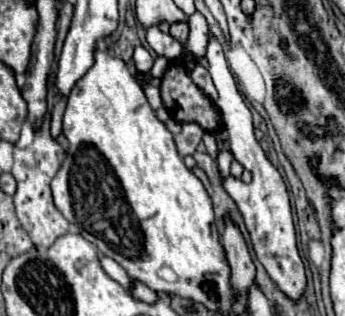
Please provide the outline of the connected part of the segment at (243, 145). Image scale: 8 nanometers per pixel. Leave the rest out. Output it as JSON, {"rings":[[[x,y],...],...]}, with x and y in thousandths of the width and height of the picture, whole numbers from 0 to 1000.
{"rings":[[[609,111],[603,142],[597,142],[597,187],[603,187],[603,225],[614,237],[614,256],[632,282],[632,358],[638,377],[649,389],[649,402],[667,421],[667,478],[678,491],[678,503],[730,547],[730,573],[707,579],[693,563],[661,557],[646,563],[643,582],[667,623],[684,636],[713,725],[725,731],[725,756],[736,769],[736,794],[748,807],[748,826],[771,845],[777,870],[806,896],[806,908],[841,940],[841,946],[870,946],[881,915],[887,915],[887,864],[881,864],[881,832],[870,820],[864,801],[864,775],[858,775],[858,731],[852,731],[852,706],[846,706],[846,661],[841,661],[841,630],[835,630],[835,604],[823,585],[817,554],[806,547],[806,535],[777,509],[771,484],[759,478],[754,453],[736,434],[736,402],[730,402],[730,364],[725,345],[713,339],[678,237],[661,218],[655,180],[643,168],[643,142],[632,136],[632,123],[620,111]]]}

